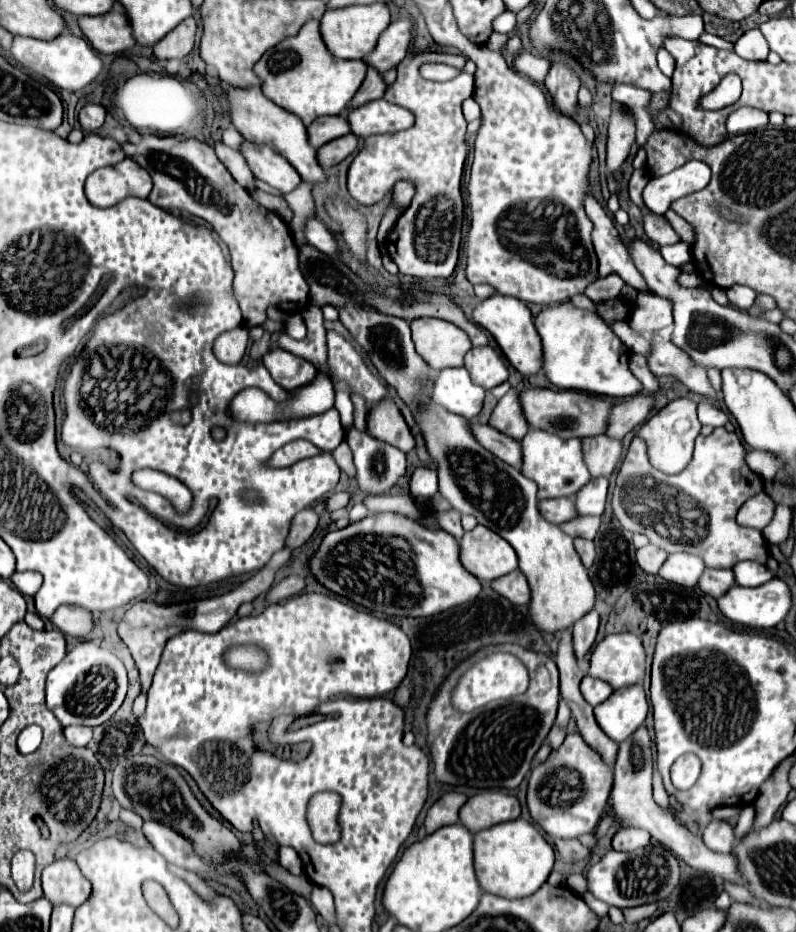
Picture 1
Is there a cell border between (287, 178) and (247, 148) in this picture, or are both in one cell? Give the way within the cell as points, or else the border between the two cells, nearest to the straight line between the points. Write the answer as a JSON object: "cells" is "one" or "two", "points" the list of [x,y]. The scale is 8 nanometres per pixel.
{"cells":"one","points":[[269,167]]}

